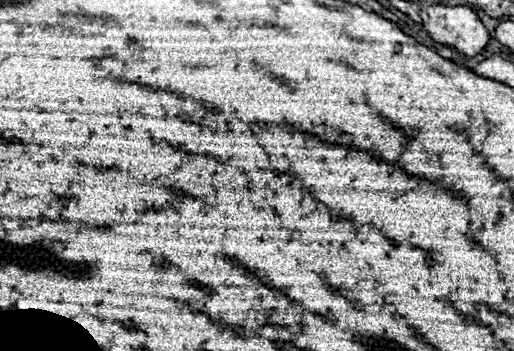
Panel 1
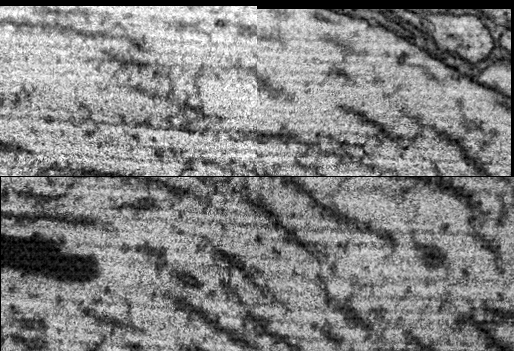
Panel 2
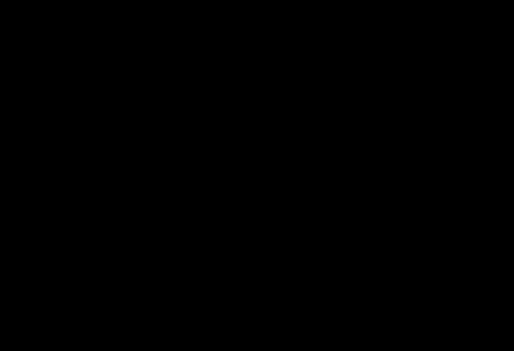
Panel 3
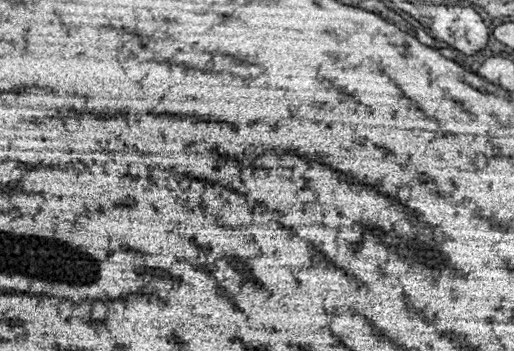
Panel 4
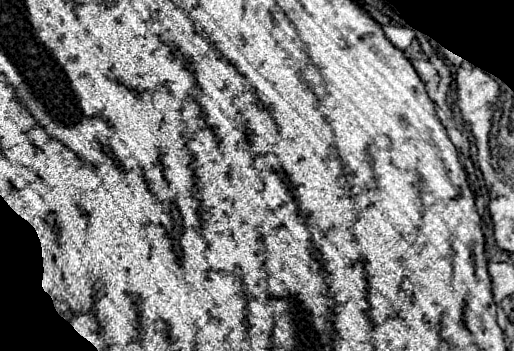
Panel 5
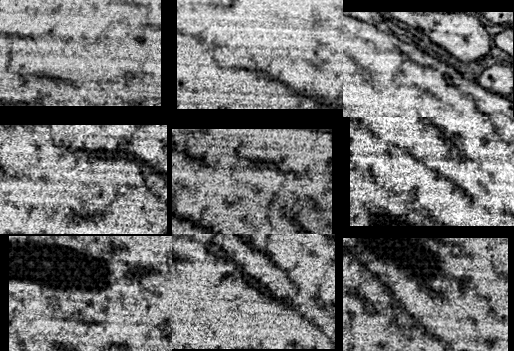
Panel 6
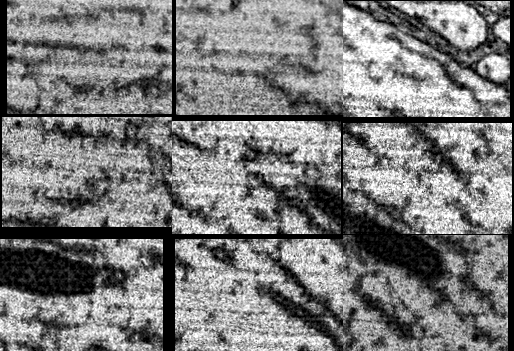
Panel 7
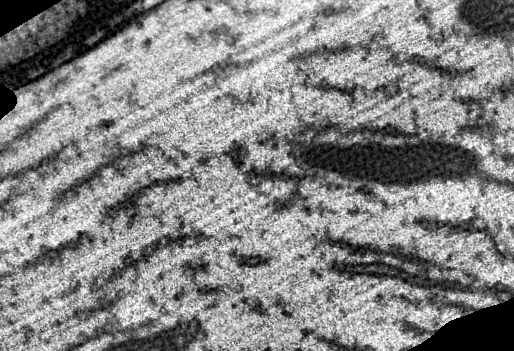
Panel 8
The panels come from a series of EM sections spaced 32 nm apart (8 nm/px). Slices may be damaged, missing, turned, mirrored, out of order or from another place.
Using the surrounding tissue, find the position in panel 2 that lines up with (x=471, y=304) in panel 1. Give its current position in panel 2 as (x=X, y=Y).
(x=467, y=303)

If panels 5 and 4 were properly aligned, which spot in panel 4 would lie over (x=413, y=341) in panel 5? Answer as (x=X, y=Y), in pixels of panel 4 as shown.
(x=490, y=178)

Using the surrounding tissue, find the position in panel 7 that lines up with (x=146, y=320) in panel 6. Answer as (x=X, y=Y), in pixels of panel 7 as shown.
(x=129, y=324)

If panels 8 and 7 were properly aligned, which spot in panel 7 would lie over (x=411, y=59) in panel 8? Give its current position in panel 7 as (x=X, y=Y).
(x=447, y=161)

